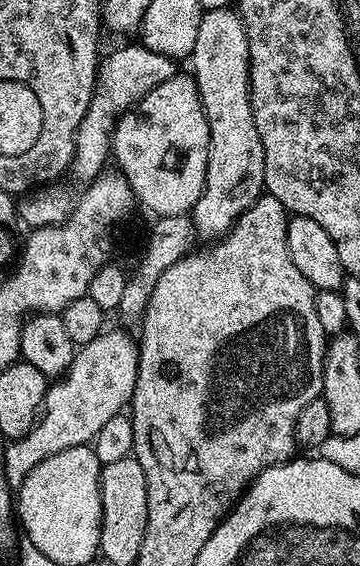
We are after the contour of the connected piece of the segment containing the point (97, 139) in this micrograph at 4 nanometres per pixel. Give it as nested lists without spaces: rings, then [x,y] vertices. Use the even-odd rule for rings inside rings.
[[[140,44],[129,46],[126,50],[113,50],[109,55],[100,59],[97,68],[97,88],[91,100],[91,104],[87,108],[87,112],[83,116],[83,120],[77,129],[77,153],[73,156],[73,164],[71,174],[81,181],[81,184],[88,184],[94,178],[101,176],[106,169],[105,161],[108,163],[111,158],[111,143],[113,141],[113,127],[117,124],[117,119],[127,110],[132,110],[134,106],[140,102],[143,96],[147,96],[147,92],[151,92],[155,88],[159,88],[159,84],[163,84],[167,80],[176,78],[179,73],[178,63],[174,59],[163,56],[159,52],[151,52],[151,48]]]

